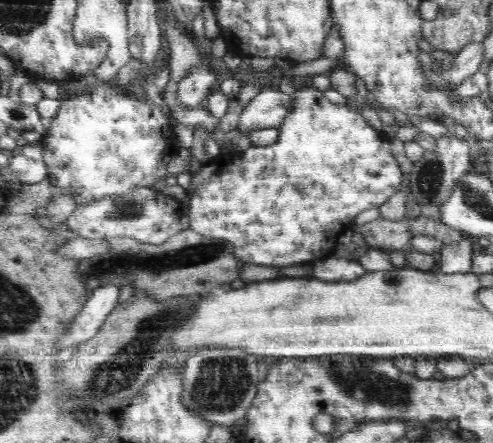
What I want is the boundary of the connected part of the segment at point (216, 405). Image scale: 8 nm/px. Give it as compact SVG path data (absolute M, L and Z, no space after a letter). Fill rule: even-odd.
M210 347L196 353L196 356L192 355L184 366L184 392L180 399L186 405L186 409L204 417L210 426L232 427L236 420L246 417L260 382L256 355L230 347Z

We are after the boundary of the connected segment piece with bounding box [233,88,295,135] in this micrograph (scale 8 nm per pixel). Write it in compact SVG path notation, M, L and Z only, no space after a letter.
M264 88L245 108L233 134L248 135L258 129L278 127L290 114L294 96L274 88Z

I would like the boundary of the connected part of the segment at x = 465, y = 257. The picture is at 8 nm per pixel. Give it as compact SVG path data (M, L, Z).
M464 235L458 243L443 245L440 250L440 272L452 274L470 271L475 241L475 238Z

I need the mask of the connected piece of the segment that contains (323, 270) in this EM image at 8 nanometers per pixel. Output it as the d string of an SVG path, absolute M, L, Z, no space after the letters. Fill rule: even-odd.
M326 258L312 262L312 276L326 280L326 282L351 281L364 276L367 271L355 259L350 258Z

